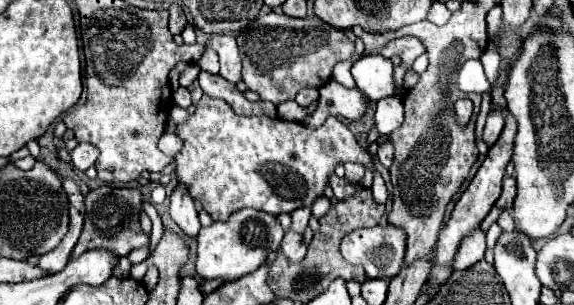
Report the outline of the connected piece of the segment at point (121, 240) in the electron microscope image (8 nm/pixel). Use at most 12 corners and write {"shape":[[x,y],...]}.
{"shape":[[100,186],[72,250],[142,248],[142,194]]}

